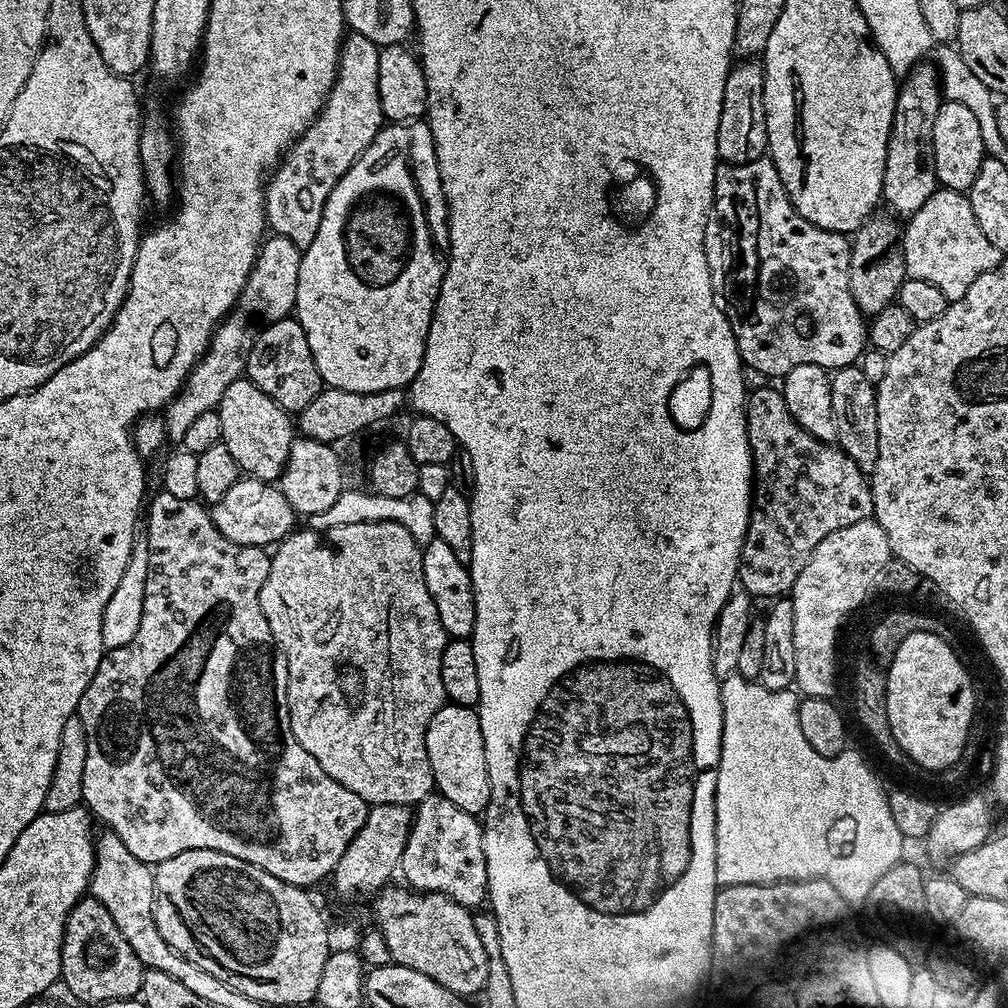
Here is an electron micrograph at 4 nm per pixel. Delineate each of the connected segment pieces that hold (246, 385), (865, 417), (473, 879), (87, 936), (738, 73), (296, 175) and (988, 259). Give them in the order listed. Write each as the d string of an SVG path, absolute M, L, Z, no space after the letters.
M241 378L226 386L226 394L222 394L218 409L222 422L222 443L234 462L238 462L244 476L253 476L269 482L279 481L290 454L290 446L294 439L294 420L285 412L274 398L262 394L252 381Z
M856 364L835 369L831 373L830 406L834 406L835 443L866 474L871 474L878 466L878 406L876 405L876 385L862 374Z
M429 794L425 800L415 805L411 813L411 828L405 849L402 850L398 872L400 876L404 875L403 883L416 892L442 892L469 910L475 909L474 906L480 903L483 905L488 895L488 875L481 821L466 810L458 810L458 806L450 803L445 796Z
M90 894L80 899L66 918L64 941L60 947L60 980L70 986L70 994L74 994L81 1005L103 1006L106 1002L115 1000L131 1000L139 997L145 971L144 963L140 961L138 954L134 954L134 950L130 950L130 942L122 938L122 930L118 930L114 918L110 918L107 913L106 906L102 906L102 902L98 902Z
M753 58L729 67L722 94L722 114L718 122L717 157L725 164L754 162L768 150L766 106L764 105L764 65Z
M352 32L340 45L340 64L336 67L336 82L328 91L323 107L312 124L279 158L264 185L264 218L267 227L282 238L290 238L301 250L314 242L322 210L330 190L338 186L342 174L374 142L386 121L378 94L378 54L380 49L370 38Z
M943 186L937 187L936 192L926 198L922 210L907 221L902 232L902 247L908 276L938 286L949 302L962 298L977 278L982 278L986 270L994 270L1002 259L998 246L982 234L982 226L978 226L978 218L974 218L974 210L970 210L967 195Z

